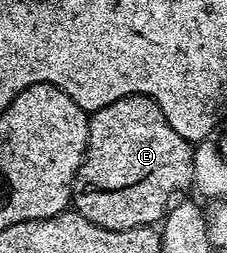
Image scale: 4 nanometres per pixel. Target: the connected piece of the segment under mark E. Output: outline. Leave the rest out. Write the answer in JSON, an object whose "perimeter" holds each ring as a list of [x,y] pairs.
{"perimeter":[[[137,94],[135,96],[125,96],[123,99],[116,100],[115,103],[107,107],[99,108],[89,116],[88,125],[88,145],[85,148],[84,159],[81,161],[81,167],[76,173],[76,179],[73,180],[73,195],[71,203],[74,212],[83,215],[88,222],[95,223],[99,227],[107,227],[108,230],[129,230],[137,226],[158,224],[164,220],[165,214],[169,212],[172,205],[179,196],[182,196],[187,189],[194,186],[194,146],[192,142],[183,139],[181,135],[168,123],[166,116],[163,115],[162,108],[159,107],[156,100],[149,96]]]}

